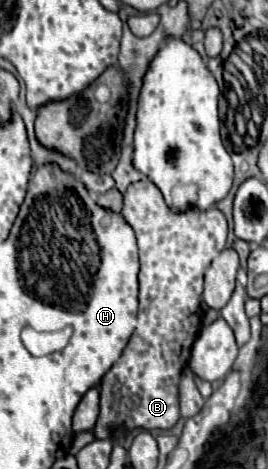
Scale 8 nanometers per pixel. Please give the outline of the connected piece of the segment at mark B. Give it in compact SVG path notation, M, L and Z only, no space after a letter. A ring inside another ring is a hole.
M139 180L129 184L127 192L123 194L121 216L135 230L139 244L139 314L137 328L129 344L125 346L121 358L109 368L109 372L101 380L101 412L93 434L95 438L105 440L113 438L121 430L169 430L179 420L179 380L189 360L191 346L201 330L203 274L211 260L225 248L227 240L227 220L219 208L213 206L207 210L197 210L195 206L191 206L185 212L173 212L151 180Z

